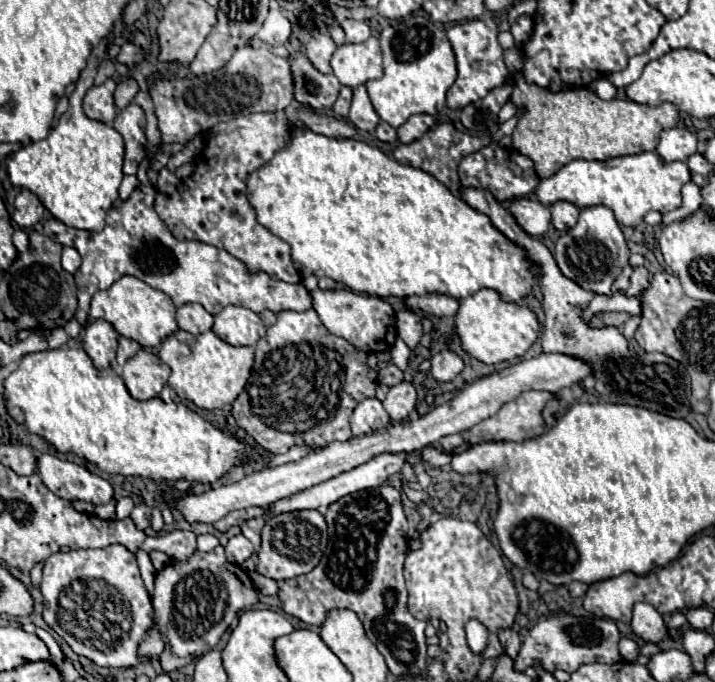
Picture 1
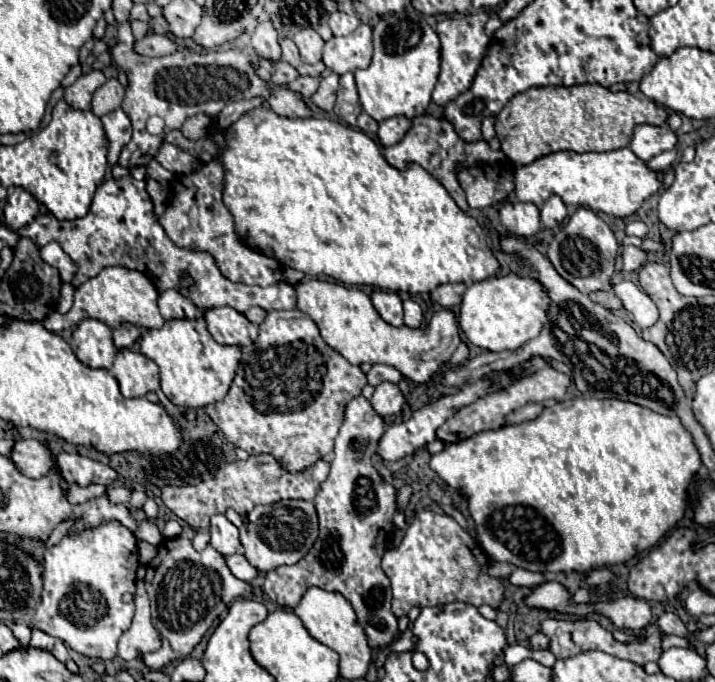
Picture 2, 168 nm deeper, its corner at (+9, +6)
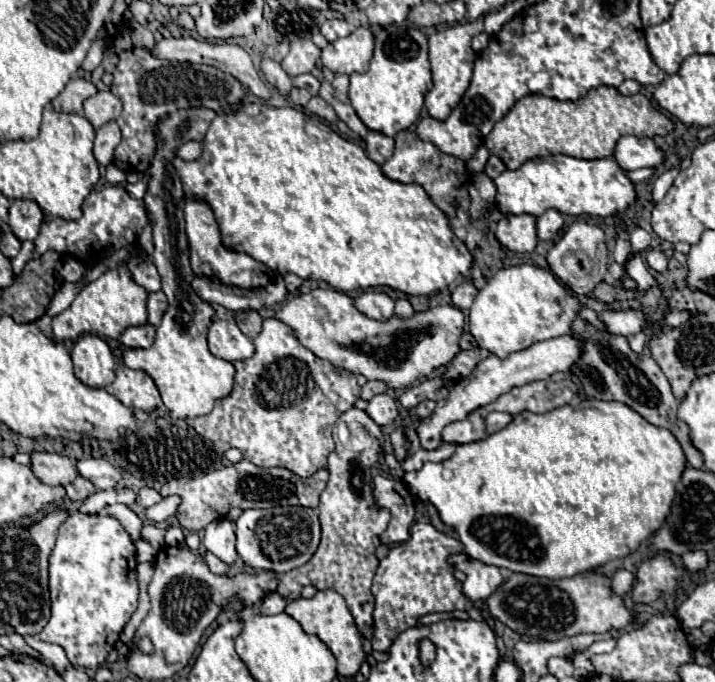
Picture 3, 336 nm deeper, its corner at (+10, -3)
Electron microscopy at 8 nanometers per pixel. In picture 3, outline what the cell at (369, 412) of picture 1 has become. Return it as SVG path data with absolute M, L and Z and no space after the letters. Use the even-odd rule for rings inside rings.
M351 407L333 425L335 451L329 455L329 483L321 493L319 521L321 521L321 543L309 563L291 569L279 577L277 591L289 601L301 597L305 585L317 589L333 589L345 601L363 637L373 635L373 607L375 599L371 595L371 579L379 565L375 549L379 547L379 535L387 529L389 511L377 509L371 495L371 467L383 453L383 433L381 427L361 409Z

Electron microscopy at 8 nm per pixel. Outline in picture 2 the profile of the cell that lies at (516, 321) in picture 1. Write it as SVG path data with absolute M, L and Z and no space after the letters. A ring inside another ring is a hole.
M498 276L474 282L466 288L460 304L458 324L468 342L490 352L504 352L520 348L524 342L536 338L546 322L548 296L540 282L518 276Z

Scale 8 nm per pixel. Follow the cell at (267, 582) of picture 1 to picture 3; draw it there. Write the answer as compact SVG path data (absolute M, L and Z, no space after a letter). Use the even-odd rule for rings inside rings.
M205 553L205 563L207 563L207 567L213 571L213 573L217 573L217 575L223 575L223 573L227 573L227 569L229 569L229 565L225 565L223 561L219 561L213 553Z

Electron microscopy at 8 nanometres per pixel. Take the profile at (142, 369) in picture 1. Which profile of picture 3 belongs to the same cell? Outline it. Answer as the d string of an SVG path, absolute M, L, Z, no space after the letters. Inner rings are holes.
M125 365L117 367L117 377L111 385L113 395L129 409L141 409L151 413L161 405L159 391L153 379L145 371L133 371Z

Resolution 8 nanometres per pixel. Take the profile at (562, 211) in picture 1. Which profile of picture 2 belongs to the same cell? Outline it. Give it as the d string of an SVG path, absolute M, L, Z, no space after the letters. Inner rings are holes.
M550 196L540 210L540 218L542 218L544 228L556 228L558 224L564 222L566 216L568 216L566 204L562 202L560 196Z

